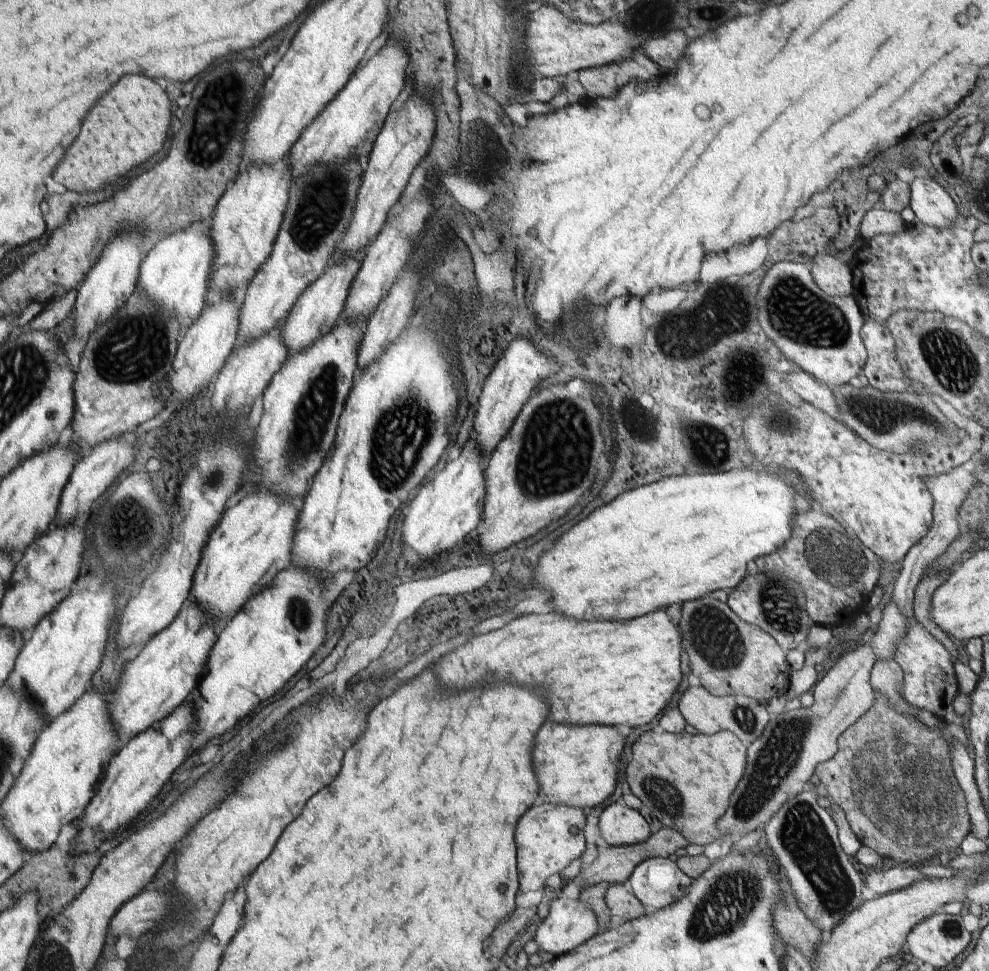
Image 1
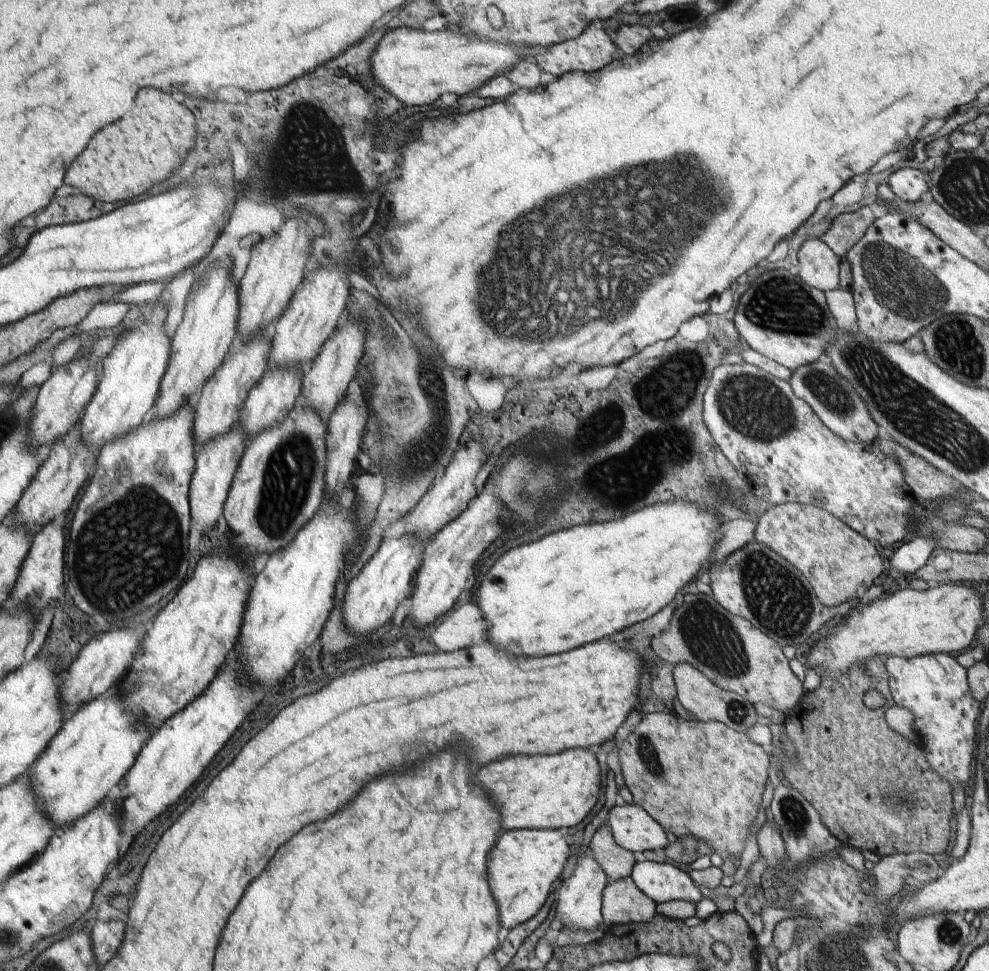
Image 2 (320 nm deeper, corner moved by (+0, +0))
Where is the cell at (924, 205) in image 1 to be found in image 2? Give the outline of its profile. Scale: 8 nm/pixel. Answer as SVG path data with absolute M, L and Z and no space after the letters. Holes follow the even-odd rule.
M905 167L892 173L888 178L888 184L898 199L915 203L929 190L928 179L924 177L922 171Z

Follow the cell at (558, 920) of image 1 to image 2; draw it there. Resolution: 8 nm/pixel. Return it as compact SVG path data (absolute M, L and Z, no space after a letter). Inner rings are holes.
M592 854L573 857L567 867L567 874L562 878L562 886L558 891L558 900L554 904L553 916L558 916L566 927L597 928L603 922L601 904L603 890L608 883L607 874Z

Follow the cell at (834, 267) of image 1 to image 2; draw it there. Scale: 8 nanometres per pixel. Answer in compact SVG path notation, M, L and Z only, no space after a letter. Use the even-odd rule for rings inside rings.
M810 237L804 241L797 258L800 266L795 271L808 286L822 292L840 286L841 259L822 239Z

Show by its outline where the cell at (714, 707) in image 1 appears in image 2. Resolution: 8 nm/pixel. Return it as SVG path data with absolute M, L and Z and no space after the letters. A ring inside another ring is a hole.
M688 663L673 666L673 679L677 690L677 698L682 706L693 714L698 721L720 721L736 732L745 733L756 724L758 715L754 705L734 691L725 691L705 677L696 667Z

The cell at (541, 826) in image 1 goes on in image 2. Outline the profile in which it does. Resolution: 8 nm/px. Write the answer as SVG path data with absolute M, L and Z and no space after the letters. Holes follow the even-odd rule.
M512 829L502 831L495 842L494 850L488 858L488 866L492 864L492 892L496 899L501 927L513 929L519 924L529 921L546 902L552 884L557 878L567 874L571 863L573 848L565 840L565 831L559 829Z

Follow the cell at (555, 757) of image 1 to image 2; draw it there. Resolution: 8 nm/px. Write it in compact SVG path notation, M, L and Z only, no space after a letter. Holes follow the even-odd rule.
M570 749L555 755L510 756L476 768L476 784L484 784L500 808L502 831L559 829L580 824L598 800L600 768L587 749Z

